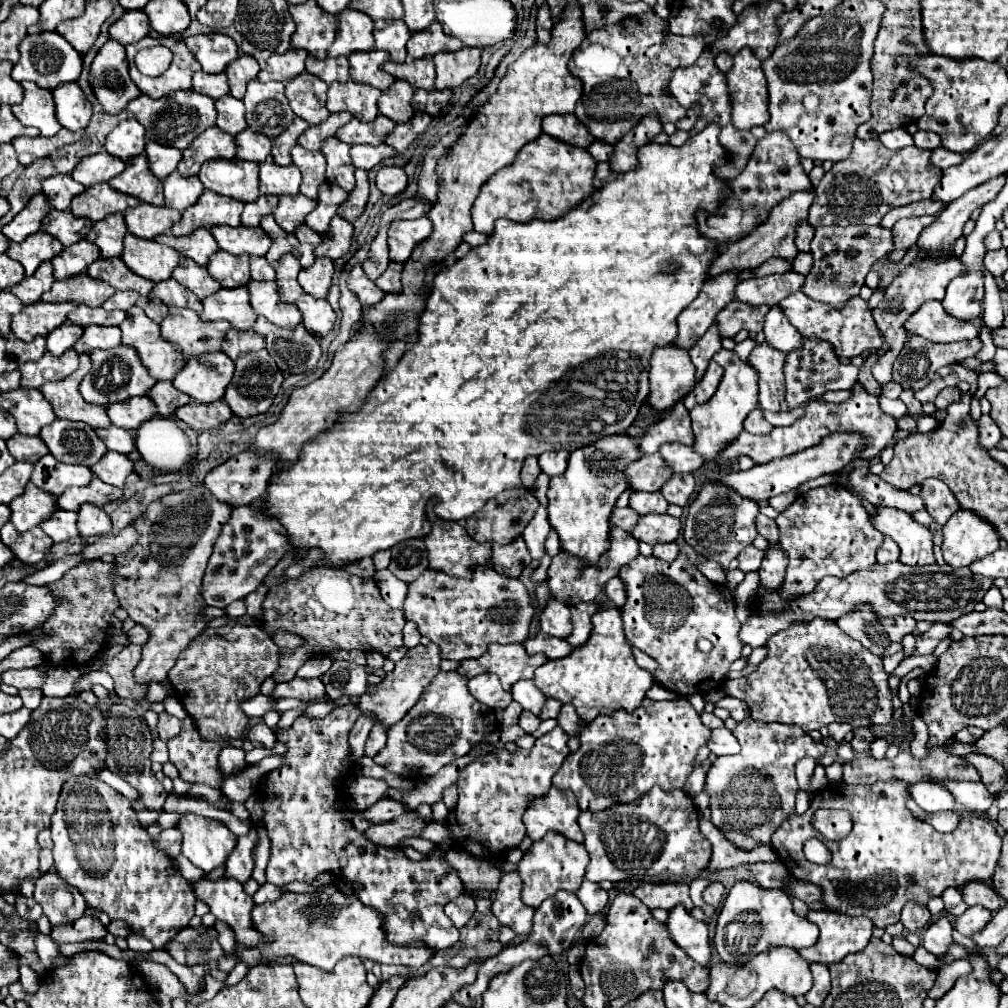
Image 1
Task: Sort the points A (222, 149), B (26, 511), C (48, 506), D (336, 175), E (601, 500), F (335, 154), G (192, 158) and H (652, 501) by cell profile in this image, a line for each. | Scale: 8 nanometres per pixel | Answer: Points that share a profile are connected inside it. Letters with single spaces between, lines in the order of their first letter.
A G
B C
D F
E
H

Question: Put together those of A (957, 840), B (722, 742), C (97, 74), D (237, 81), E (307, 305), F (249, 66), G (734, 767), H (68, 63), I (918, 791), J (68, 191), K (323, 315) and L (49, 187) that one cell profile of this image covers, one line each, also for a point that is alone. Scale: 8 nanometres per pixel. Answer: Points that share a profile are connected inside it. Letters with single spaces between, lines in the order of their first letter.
A
B
C
D F
E K
G
H
I
J L

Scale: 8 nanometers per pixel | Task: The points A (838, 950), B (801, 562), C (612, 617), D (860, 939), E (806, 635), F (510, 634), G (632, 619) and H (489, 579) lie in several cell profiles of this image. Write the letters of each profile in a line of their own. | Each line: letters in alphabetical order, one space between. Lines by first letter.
A D
B
C
E
F H
G

